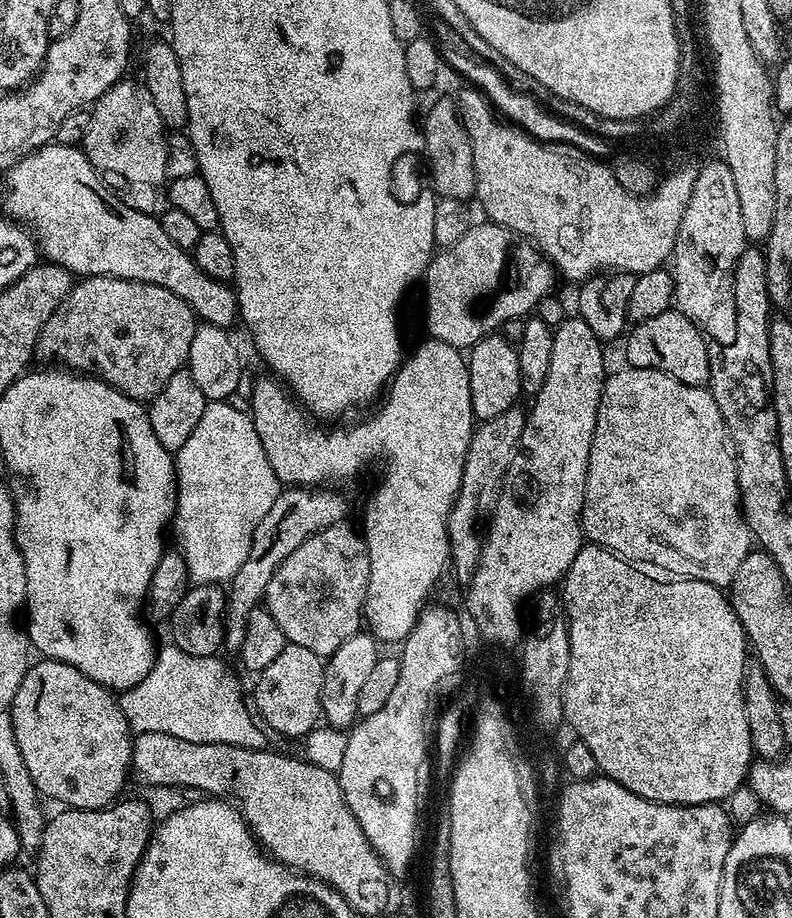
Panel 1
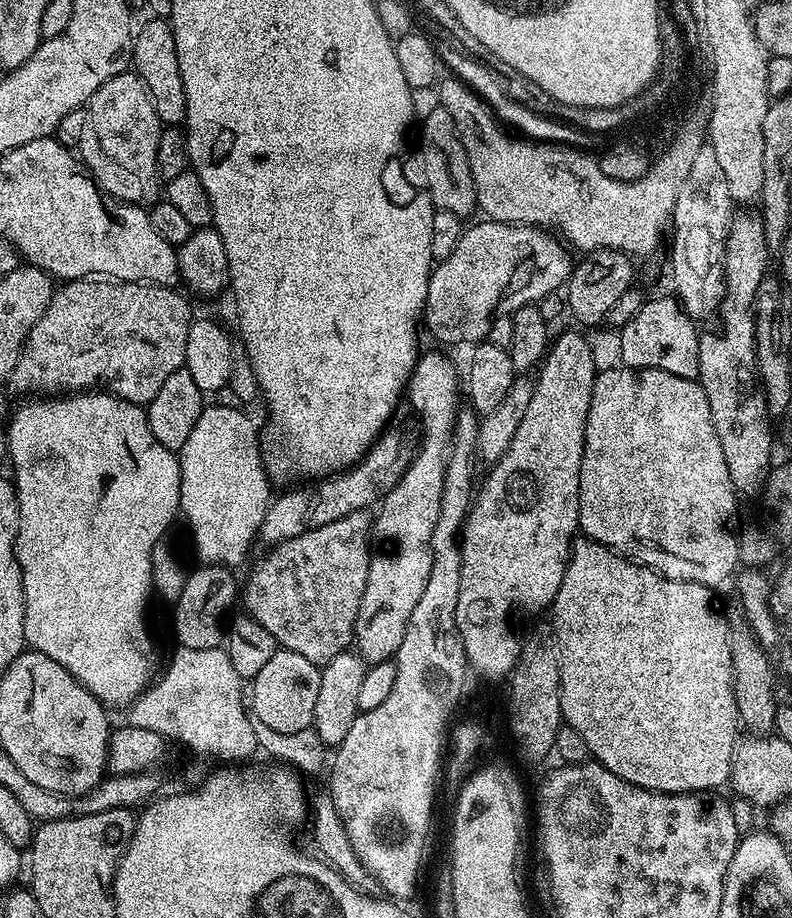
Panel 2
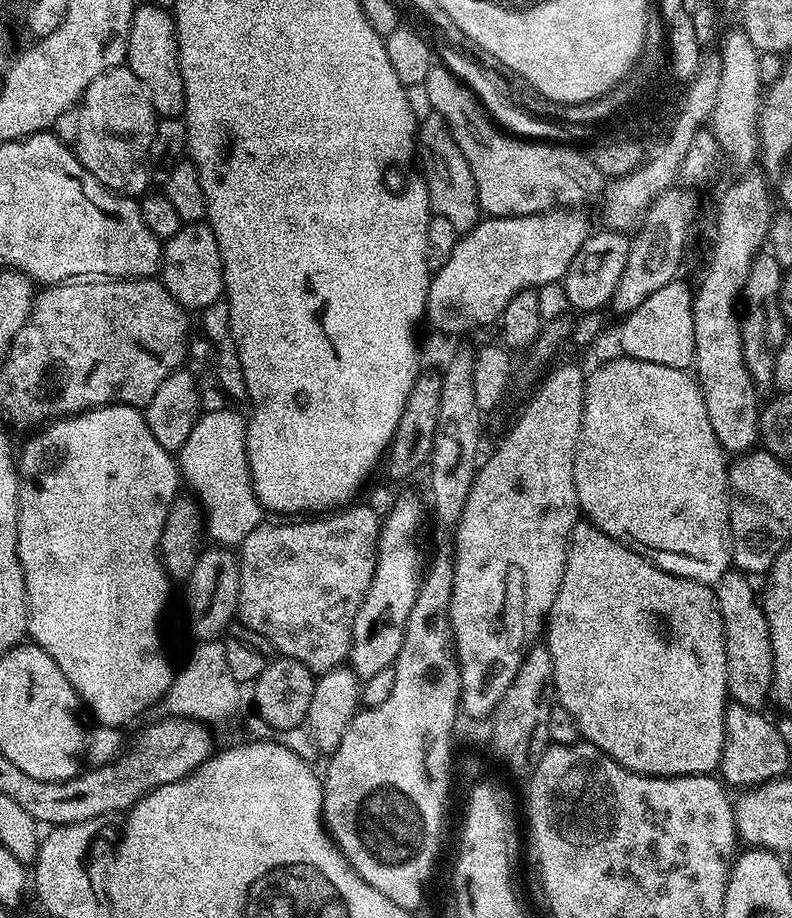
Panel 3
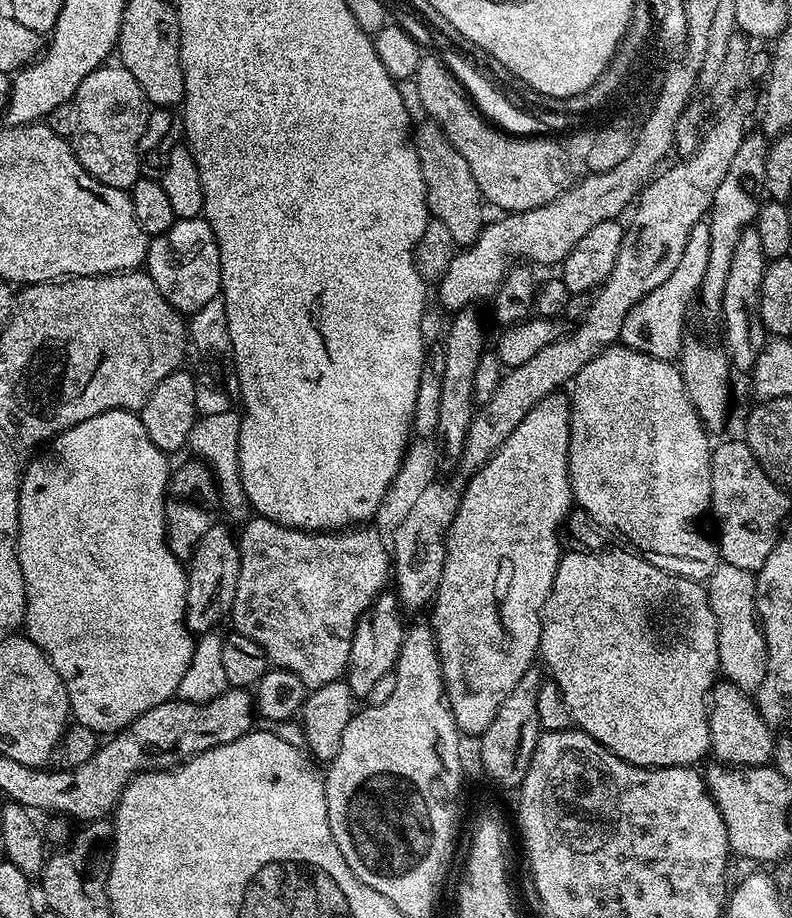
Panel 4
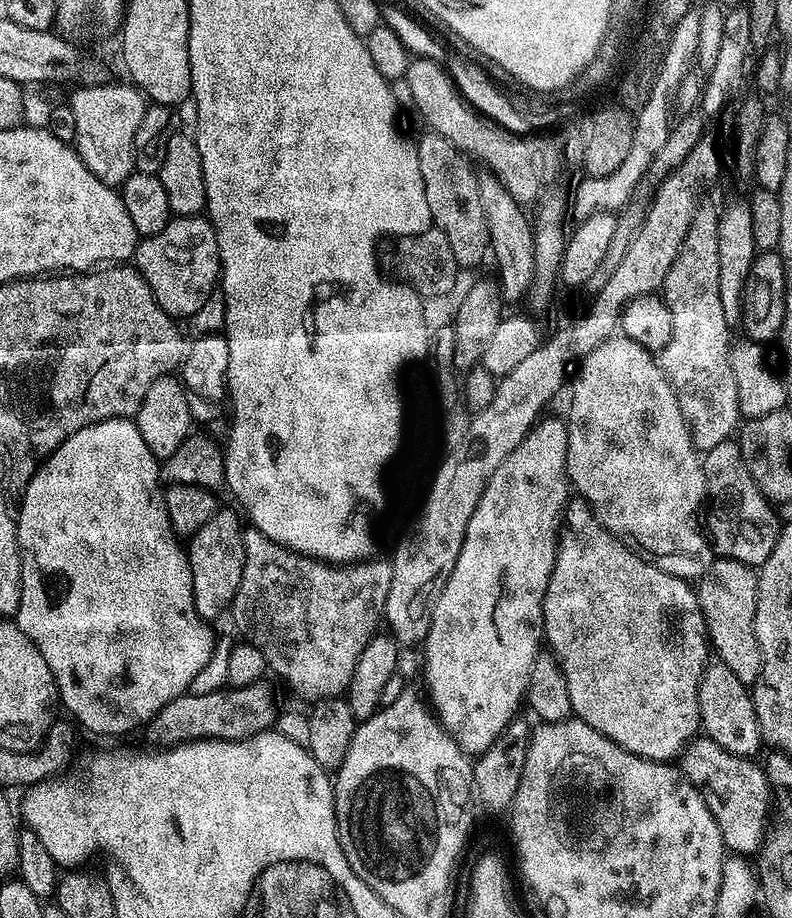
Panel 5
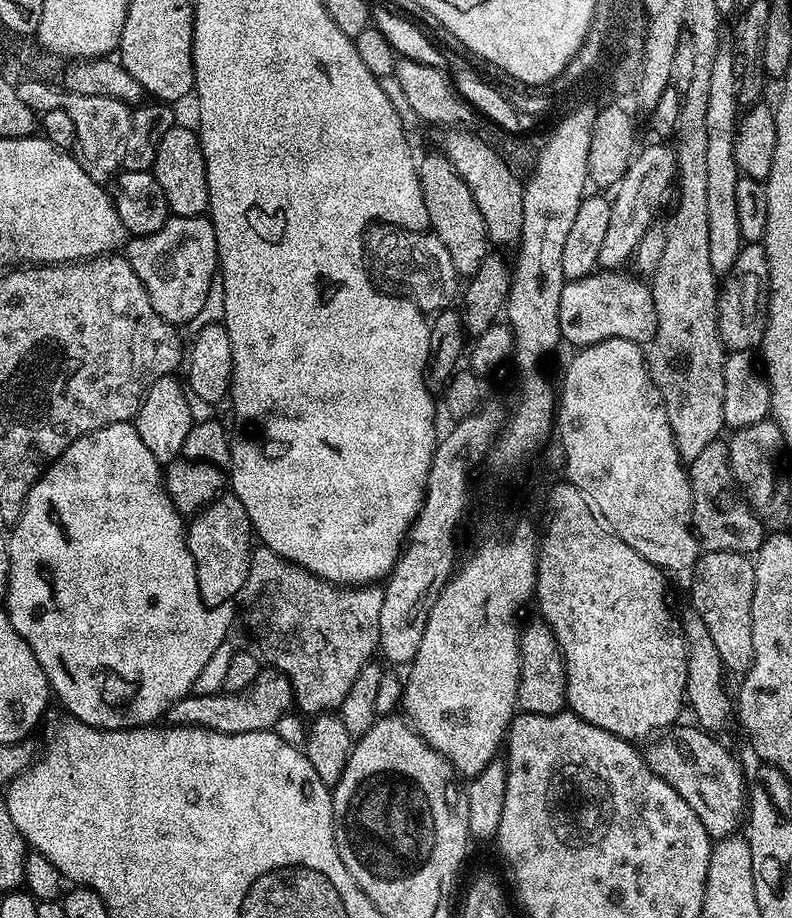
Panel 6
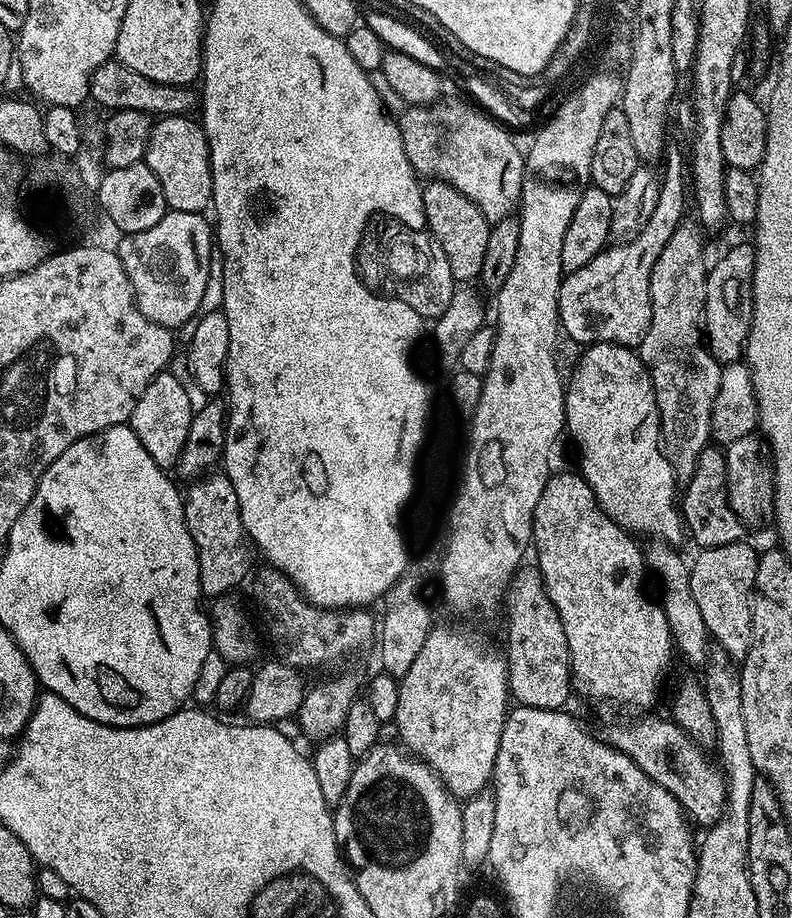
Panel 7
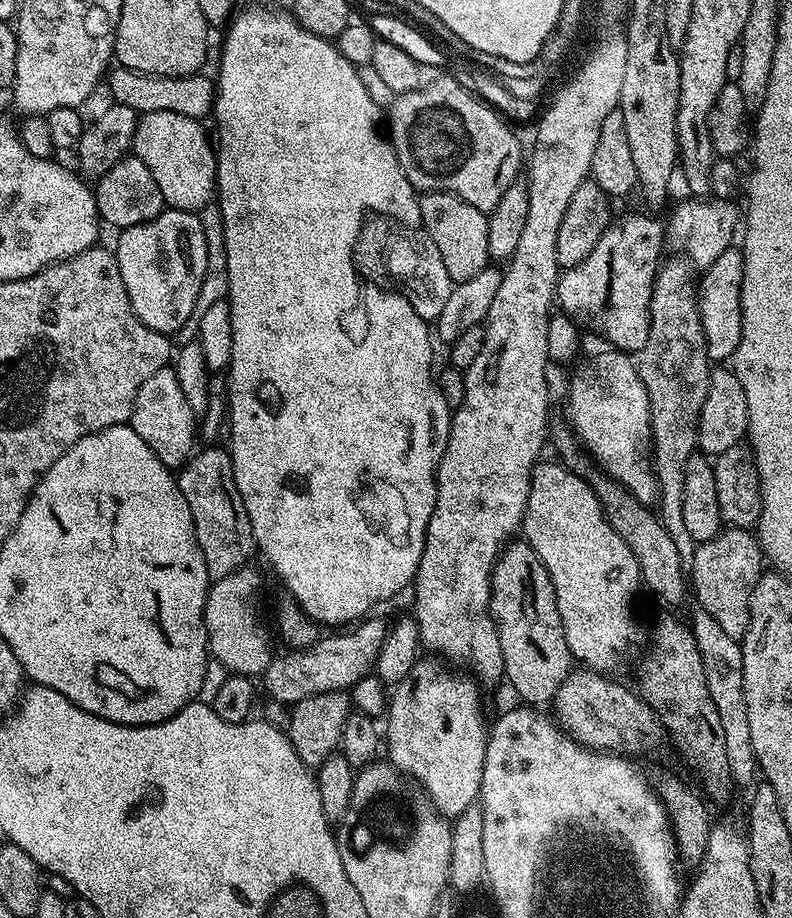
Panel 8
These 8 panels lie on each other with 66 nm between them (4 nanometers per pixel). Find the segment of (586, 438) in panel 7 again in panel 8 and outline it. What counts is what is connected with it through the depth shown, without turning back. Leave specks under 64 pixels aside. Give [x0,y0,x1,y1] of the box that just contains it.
[568,350,658,506]

